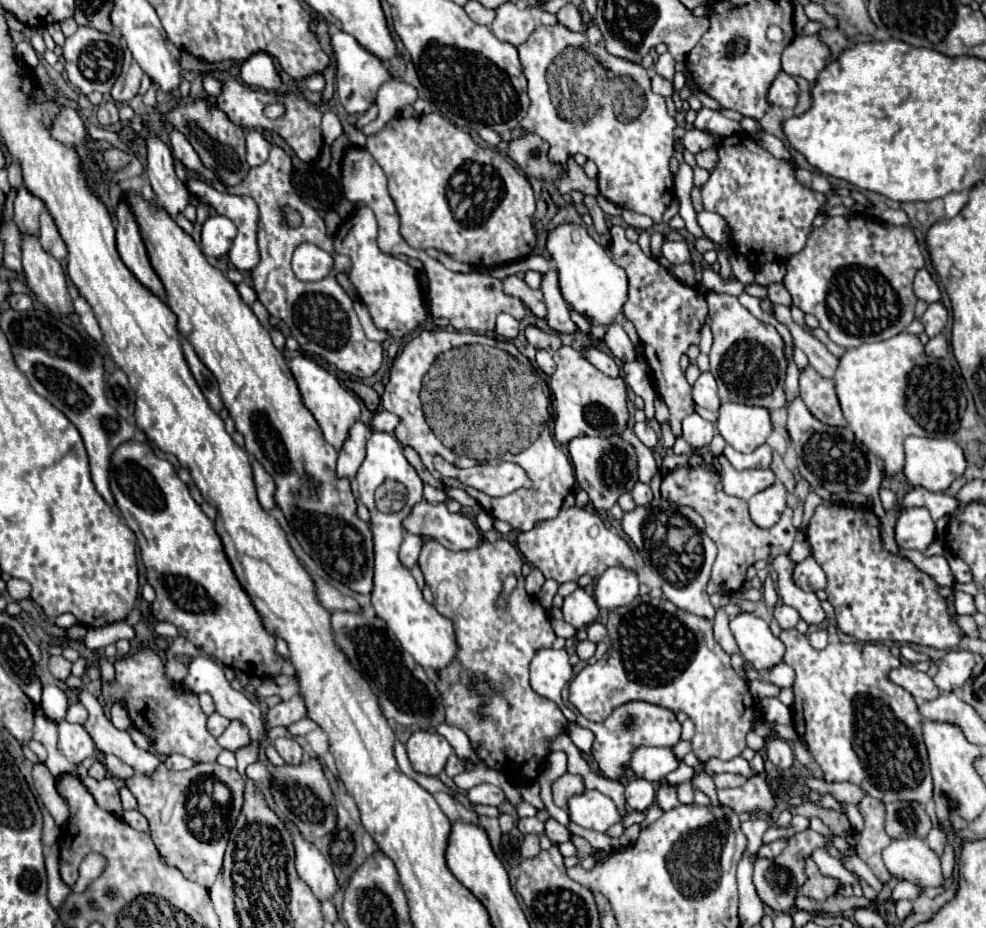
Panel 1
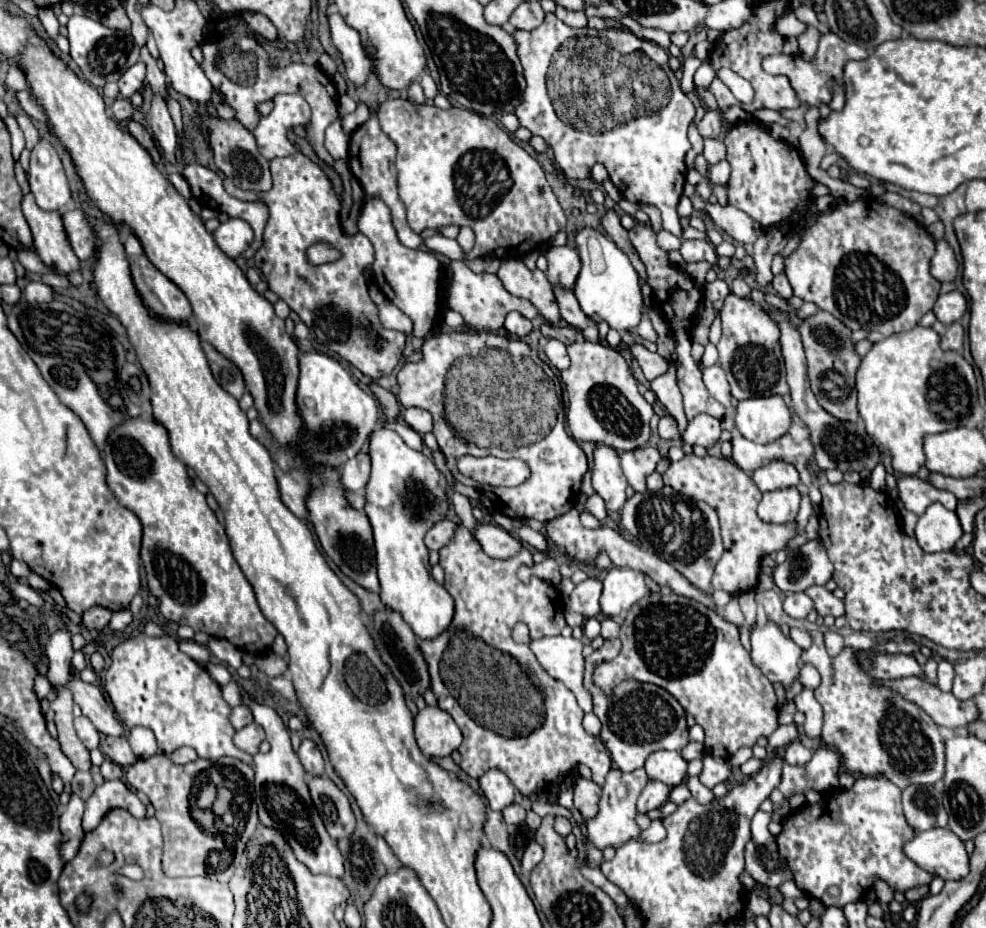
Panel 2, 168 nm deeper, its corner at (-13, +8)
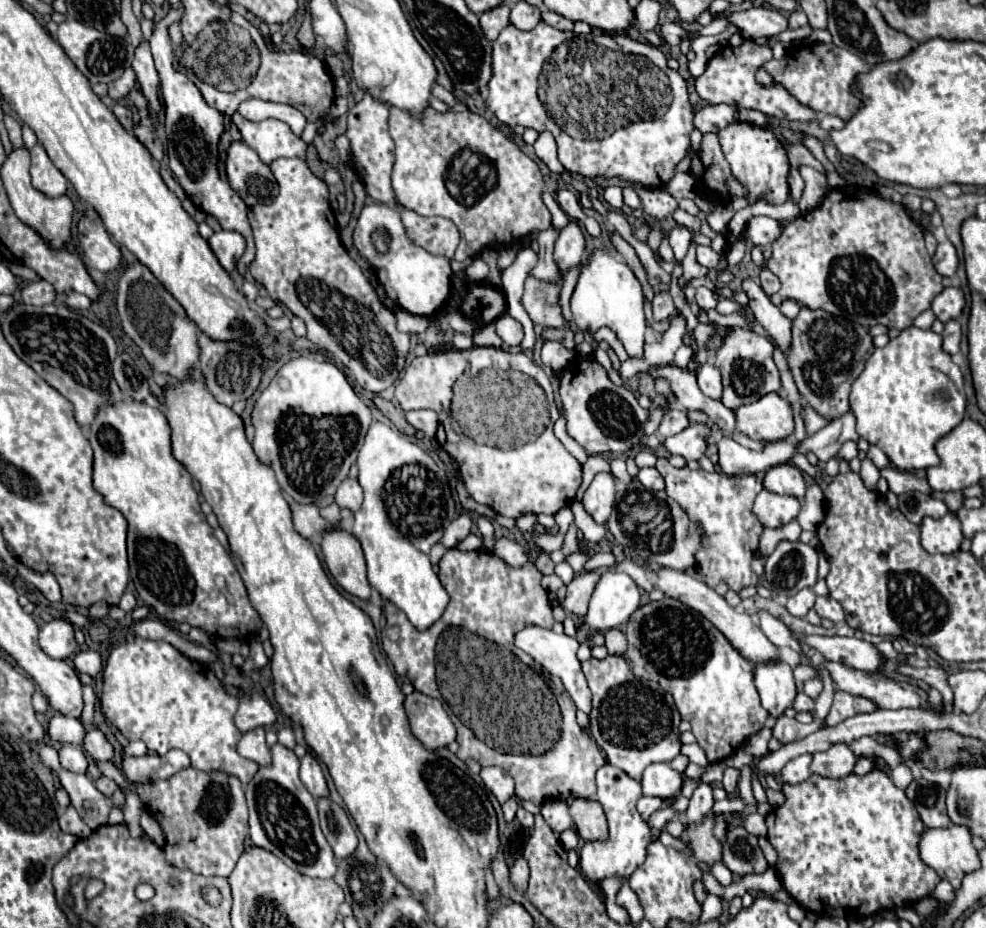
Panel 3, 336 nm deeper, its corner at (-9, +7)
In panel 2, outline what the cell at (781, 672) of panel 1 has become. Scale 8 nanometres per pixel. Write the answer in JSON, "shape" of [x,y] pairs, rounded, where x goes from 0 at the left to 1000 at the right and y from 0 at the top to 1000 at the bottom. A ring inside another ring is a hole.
{"shape":[[[815,716],[813,720],[811,720],[811,728],[809,728],[809,733],[813,735],[813,739],[815,741],[830,741],[832,739],[832,726],[830,726],[830,722],[828,720],[824,720],[822,716]]]}

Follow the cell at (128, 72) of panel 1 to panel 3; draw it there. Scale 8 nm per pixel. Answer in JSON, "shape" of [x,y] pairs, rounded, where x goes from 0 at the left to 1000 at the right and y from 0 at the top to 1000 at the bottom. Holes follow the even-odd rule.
{"shape":[[[132,72],[132,74],[128,74],[128,77],[124,79],[124,83],[120,83],[118,87],[114,87],[114,89],[110,92],[110,102],[120,109],[120,107],[128,105],[128,102],[136,96],[136,92],[138,92],[138,79],[136,79],[136,74]]]}

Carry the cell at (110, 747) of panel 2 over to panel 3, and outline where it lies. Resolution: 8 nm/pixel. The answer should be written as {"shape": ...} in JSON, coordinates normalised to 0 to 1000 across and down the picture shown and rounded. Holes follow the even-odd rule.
{"shape":[[[91,786],[87,790],[83,807],[97,820],[114,820],[118,814],[118,805],[110,798],[110,794],[101,786]]]}

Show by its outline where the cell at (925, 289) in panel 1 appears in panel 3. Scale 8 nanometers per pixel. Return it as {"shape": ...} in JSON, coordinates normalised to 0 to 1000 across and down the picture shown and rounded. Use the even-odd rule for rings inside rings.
{"shape":[[[957,260],[949,266],[949,273],[945,277],[945,283],[947,283],[947,290],[955,296],[955,298],[966,298],[970,294],[970,288],[972,288],[972,275],[970,275],[970,268],[963,260]]]}

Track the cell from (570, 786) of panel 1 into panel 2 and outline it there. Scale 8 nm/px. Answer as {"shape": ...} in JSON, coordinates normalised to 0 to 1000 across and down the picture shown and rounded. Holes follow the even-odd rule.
{"shape":[[[586,838],[582,845],[582,869],[592,879],[592,884],[598,884],[606,877],[606,862],[609,862],[611,849],[602,845],[600,841]]]}

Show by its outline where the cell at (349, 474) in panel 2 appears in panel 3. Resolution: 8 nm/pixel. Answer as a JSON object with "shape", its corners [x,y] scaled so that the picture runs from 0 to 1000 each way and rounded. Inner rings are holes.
{"shape":[[[351,514],[347,523],[341,527],[343,546],[353,546],[355,551],[363,551],[367,544],[367,527],[359,514]]]}

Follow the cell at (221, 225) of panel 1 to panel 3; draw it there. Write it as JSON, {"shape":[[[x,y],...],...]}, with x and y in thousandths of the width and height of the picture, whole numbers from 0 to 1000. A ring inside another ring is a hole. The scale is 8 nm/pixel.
{"shape":[[[221,249],[211,258],[217,275],[221,277],[223,286],[229,292],[235,292],[239,288],[239,281],[245,277],[247,268],[249,268],[249,260],[243,251],[239,249]]]}

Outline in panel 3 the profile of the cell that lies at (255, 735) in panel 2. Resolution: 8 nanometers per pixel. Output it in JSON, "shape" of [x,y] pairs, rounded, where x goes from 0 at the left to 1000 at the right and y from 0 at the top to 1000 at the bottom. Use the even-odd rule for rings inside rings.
{"shape":[[[260,783],[252,790],[247,790],[245,796],[241,798],[241,811],[249,818],[260,820],[262,824],[272,824],[274,822],[274,807],[270,805],[270,798],[268,798],[268,786]]]}

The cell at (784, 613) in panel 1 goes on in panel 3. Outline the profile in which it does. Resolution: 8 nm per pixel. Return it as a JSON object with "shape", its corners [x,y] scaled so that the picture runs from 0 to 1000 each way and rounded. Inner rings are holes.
{"shape":[[[813,635],[811,639],[807,639],[805,643],[799,645],[797,656],[805,665],[817,665],[817,661],[826,654],[826,645],[828,645],[828,641],[824,635]]]}

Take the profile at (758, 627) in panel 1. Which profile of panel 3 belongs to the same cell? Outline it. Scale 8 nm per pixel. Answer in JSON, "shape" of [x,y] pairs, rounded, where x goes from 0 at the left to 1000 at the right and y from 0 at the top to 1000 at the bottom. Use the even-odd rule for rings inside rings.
{"shape":[[[779,712],[779,717],[765,717],[765,734],[773,753],[773,762],[789,773],[807,751],[803,719],[795,712]]]}

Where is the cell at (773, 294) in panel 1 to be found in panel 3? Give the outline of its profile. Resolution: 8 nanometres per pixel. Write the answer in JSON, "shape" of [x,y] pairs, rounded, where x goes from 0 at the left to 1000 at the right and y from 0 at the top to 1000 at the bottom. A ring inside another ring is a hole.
{"shape":[[[775,288],[773,294],[771,294],[771,307],[773,307],[775,316],[781,320],[781,318],[785,318],[791,311],[791,301],[779,288]]]}

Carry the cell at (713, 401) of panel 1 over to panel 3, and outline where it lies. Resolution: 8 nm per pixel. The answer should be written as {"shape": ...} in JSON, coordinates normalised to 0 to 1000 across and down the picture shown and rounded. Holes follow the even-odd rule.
{"shape":[[[714,391],[706,406],[708,406],[708,417],[714,426],[722,430],[732,428],[732,406],[730,406],[730,400],[722,391]]]}

